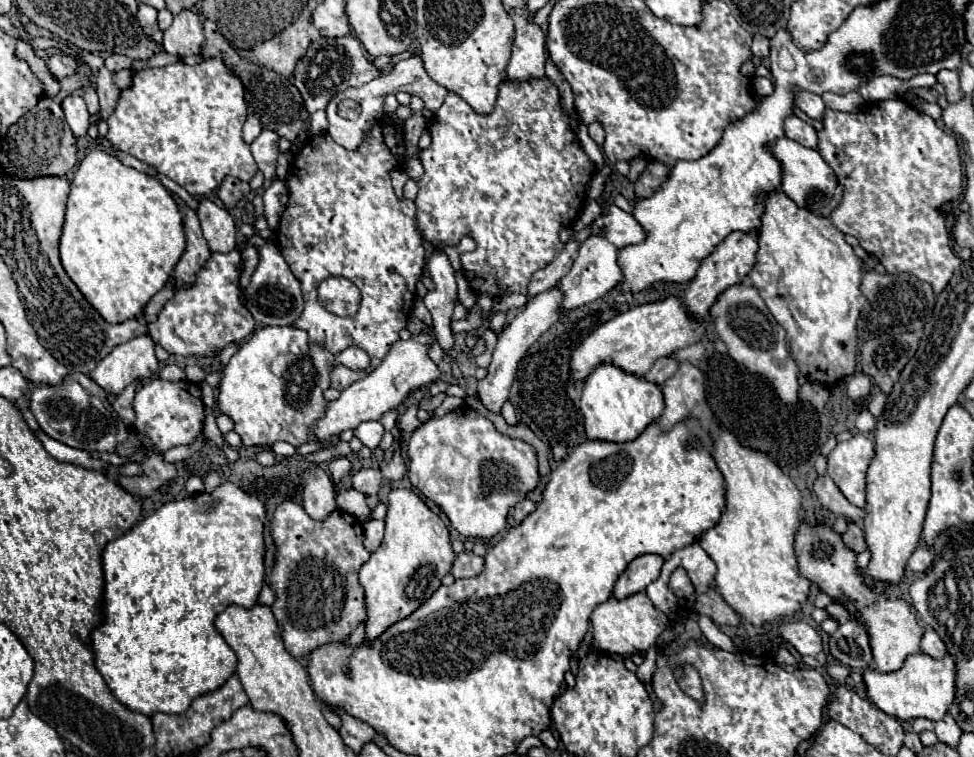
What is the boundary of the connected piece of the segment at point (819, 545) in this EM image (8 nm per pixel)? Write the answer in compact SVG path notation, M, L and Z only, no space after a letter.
M801 519L799 531L795 533L795 557L799 563L799 573L805 579L815 583L819 591L827 593L831 599L843 597L845 601L841 601L841 605L847 609L849 617L863 619L863 623L867 623L873 661L879 673L897 671L909 655L921 653L919 641L923 637L923 629L915 617L915 611L907 601L899 597L891 599L873 591L873 587L859 573L857 553L843 543L841 533L833 531L825 523L809 523L807 519Z

